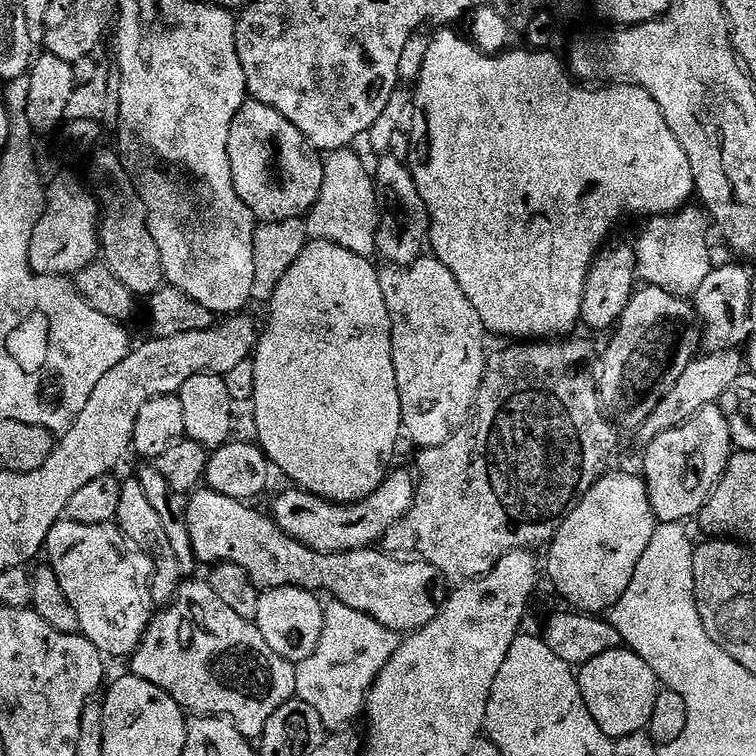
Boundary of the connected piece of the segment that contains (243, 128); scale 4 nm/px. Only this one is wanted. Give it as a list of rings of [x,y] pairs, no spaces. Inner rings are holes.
[[[249,99],[238,110],[228,139],[232,185],[241,202],[257,217],[268,218],[279,213],[276,211],[287,202],[288,196],[299,190],[304,167],[308,164],[304,148],[304,135],[282,118],[278,110],[254,99]]]

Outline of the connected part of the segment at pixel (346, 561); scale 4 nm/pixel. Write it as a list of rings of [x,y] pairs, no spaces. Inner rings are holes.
[[[207,486],[201,487],[199,490],[193,491],[191,495],[187,497],[188,501],[188,529],[190,530],[190,542],[192,543],[192,555],[198,561],[208,564],[207,566],[215,566],[221,562],[225,564],[237,564],[242,566],[242,570],[246,570],[246,574],[256,583],[256,587],[261,590],[267,590],[269,588],[307,588],[309,590],[321,590],[325,588],[329,593],[329,597],[338,599],[342,603],[364,612],[368,616],[372,616],[379,624],[391,629],[392,632],[397,634],[411,634],[417,632],[419,628],[424,628],[430,622],[436,620],[436,616],[440,613],[441,608],[444,607],[444,601],[446,599],[446,591],[444,592],[444,584],[446,585],[445,577],[441,576],[440,572],[433,566],[428,564],[425,560],[419,558],[397,558],[395,555],[389,554],[387,551],[379,550],[375,547],[371,548],[358,548],[352,552],[329,552],[327,554],[322,552],[316,552],[313,548],[307,548],[305,544],[300,544],[299,541],[287,535],[277,525],[271,515],[259,512],[258,509],[252,508],[251,503],[235,500],[230,498],[226,494],[218,494],[212,488]]]

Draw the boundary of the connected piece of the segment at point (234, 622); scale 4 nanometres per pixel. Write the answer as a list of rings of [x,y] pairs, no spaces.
[[[207,579],[187,580],[176,589],[171,603],[153,615],[147,632],[130,657],[131,675],[166,690],[166,694],[189,713],[230,720],[244,736],[259,738],[274,710],[296,696],[296,669],[270,650],[266,638],[262,638],[253,621],[242,618],[242,614],[234,614],[226,602],[216,599]]]

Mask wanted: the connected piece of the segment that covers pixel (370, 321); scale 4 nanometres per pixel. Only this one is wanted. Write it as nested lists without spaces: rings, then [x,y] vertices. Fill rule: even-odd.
[[[313,239],[300,252],[300,257],[288,267],[288,272],[278,282],[278,286],[274,290],[268,308],[268,329],[263,329],[262,335],[259,337],[256,350],[254,353],[254,363],[252,368],[252,416],[256,419],[256,436],[258,447],[261,448],[273,465],[276,464],[289,476],[291,483],[297,488],[303,488],[306,492],[312,492],[315,496],[323,496],[325,500],[334,500],[337,504],[355,504],[361,500],[365,500],[370,494],[374,494],[384,483],[386,469],[388,463],[392,460],[392,455],[396,452],[396,443],[402,440],[402,425],[400,422],[400,399],[398,398],[398,382],[394,374],[394,366],[392,365],[392,323],[388,317],[386,310],[386,302],[382,298],[382,286],[380,285],[380,273],[377,265],[372,265],[373,261],[367,256],[359,256],[350,250],[346,250],[342,246],[332,244],[329,240]]]

